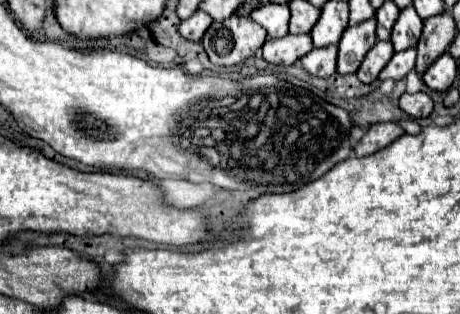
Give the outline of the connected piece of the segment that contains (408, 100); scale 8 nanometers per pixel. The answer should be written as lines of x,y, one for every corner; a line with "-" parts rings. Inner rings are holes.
405,92
399,100
399,106
401,106
401,110
405,110
413,118
427,118
433,110
433,100
423,92
417,92
417,94

